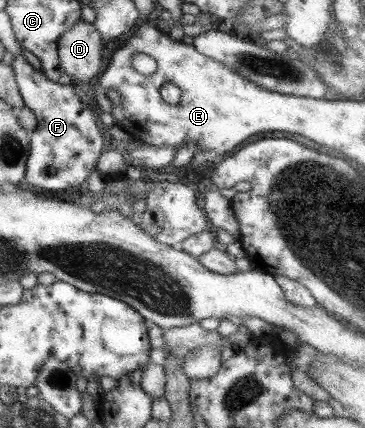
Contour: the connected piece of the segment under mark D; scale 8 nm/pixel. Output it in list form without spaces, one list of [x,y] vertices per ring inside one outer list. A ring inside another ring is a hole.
[[[79,19],[59,37],[57,56],[59,67],[72,80],[72,85],[91,85],[90,79],[99,77],[103,63],[101,53],[104,47],[99,32],[93,24]]]

